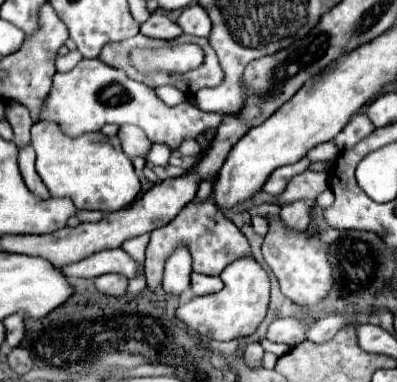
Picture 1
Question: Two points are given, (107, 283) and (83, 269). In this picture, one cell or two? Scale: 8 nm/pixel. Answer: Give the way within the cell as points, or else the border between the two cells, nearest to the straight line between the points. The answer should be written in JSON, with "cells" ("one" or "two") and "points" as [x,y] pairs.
{"cells":"two","points":[[94,278],[97,278],[102,274],[114,273],[122,274],[123,277],[129,279]]}

